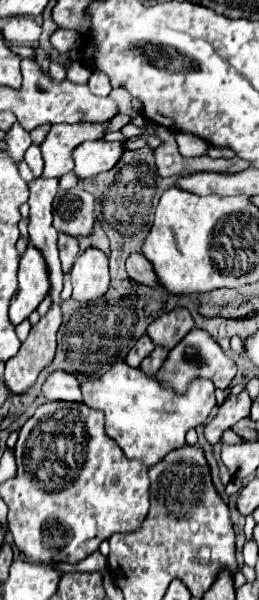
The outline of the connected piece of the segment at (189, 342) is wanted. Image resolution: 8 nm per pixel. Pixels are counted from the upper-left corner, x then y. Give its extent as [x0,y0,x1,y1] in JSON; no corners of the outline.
[157,328,237,392]

